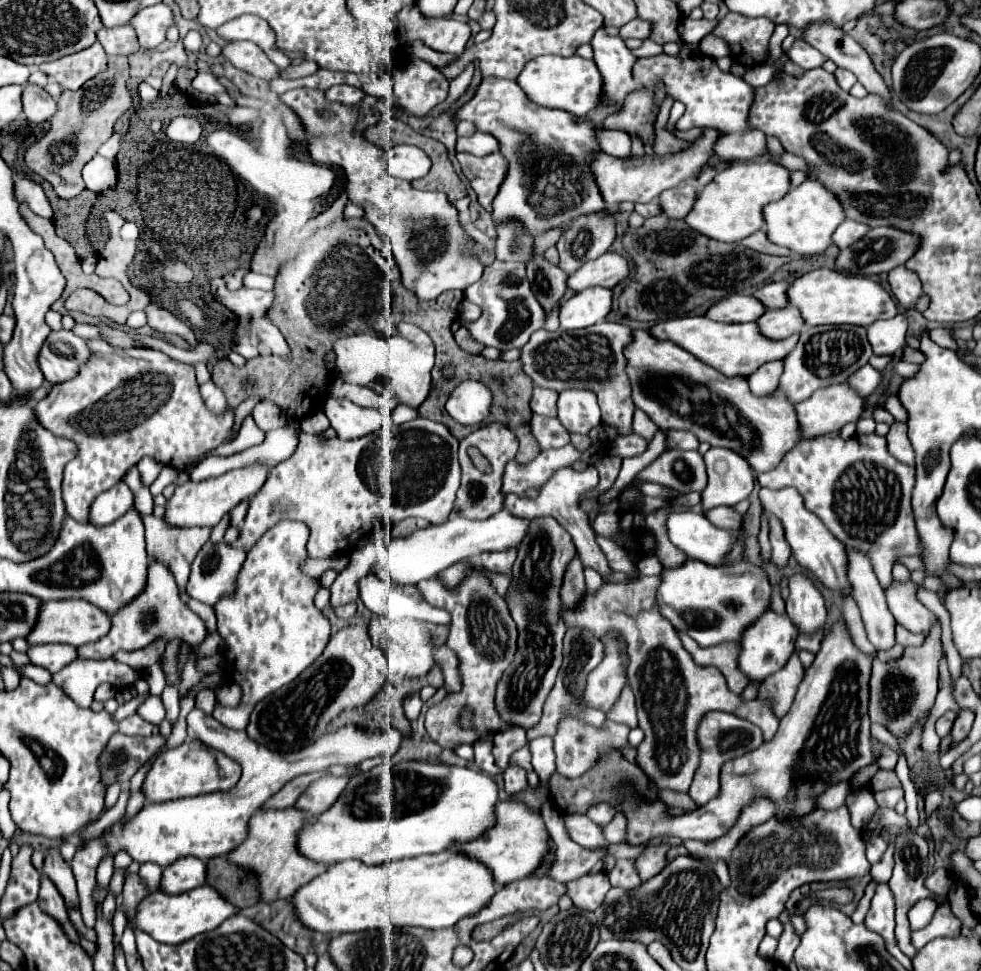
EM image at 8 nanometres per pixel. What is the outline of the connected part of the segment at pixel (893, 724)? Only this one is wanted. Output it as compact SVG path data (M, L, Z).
M925 639L921 647L905 647L905 655L899 661L881 663L879 659L875 659L873 675L869 681L871 721L879 721L895 737L905 735L919 721L919 717L923 717L935 703L935 695L939 689L937 687L939 657L941 657L941 647L937 647L937 639Z

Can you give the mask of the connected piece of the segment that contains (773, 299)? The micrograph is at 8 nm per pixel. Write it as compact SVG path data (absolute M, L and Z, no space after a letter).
M767 283L763 287L759 287L753 297L759 299L767 309L781 309L787 305L787 299L785 299L785 287L787 283Z

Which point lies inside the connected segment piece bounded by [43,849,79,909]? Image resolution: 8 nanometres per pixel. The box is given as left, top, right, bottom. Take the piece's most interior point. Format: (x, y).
(55, 868)

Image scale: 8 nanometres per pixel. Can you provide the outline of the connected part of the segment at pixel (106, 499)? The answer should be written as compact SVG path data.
M119 481L109 491L103 491L93 507L91 507L91 523L93 525L109 525L121 515L125 515L133 507L133 493L125 481Z

